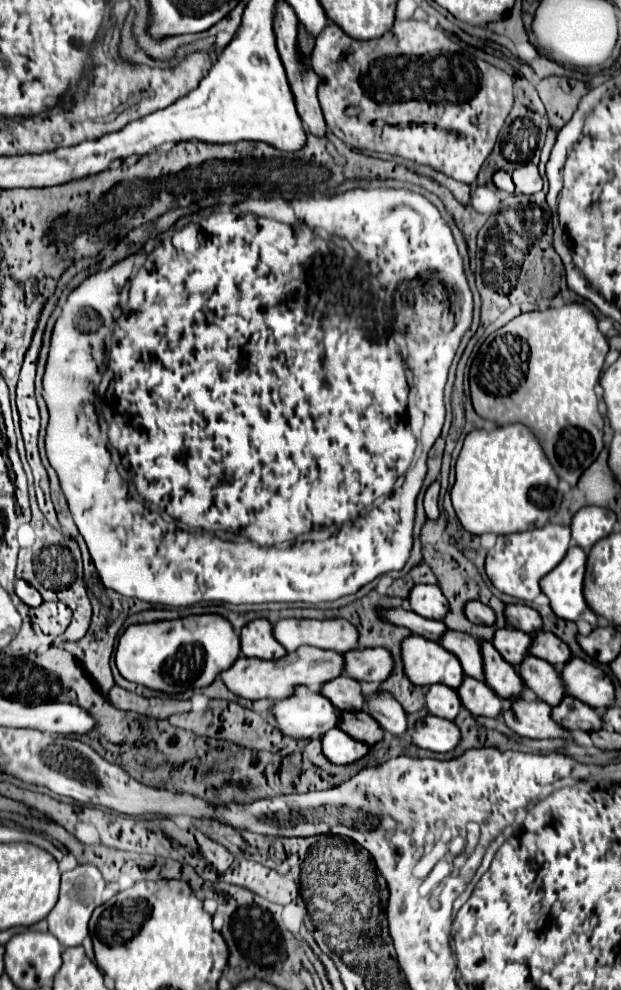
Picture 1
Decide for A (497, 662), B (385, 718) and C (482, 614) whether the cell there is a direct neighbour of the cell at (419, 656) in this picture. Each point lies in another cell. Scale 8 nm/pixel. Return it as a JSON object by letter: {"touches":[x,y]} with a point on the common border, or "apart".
{"A":"apart","B":"apart","C":"apart"}

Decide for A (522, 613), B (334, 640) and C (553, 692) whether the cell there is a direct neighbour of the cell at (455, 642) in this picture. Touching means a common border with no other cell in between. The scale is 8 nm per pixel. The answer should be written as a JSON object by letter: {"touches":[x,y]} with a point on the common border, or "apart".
{"A":"apart","B":"apart","C":"apart"}

